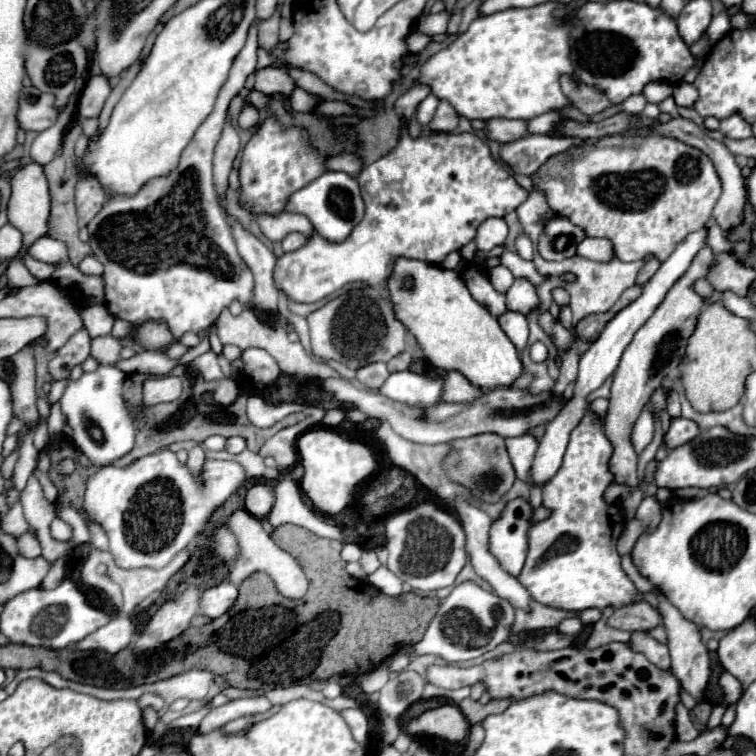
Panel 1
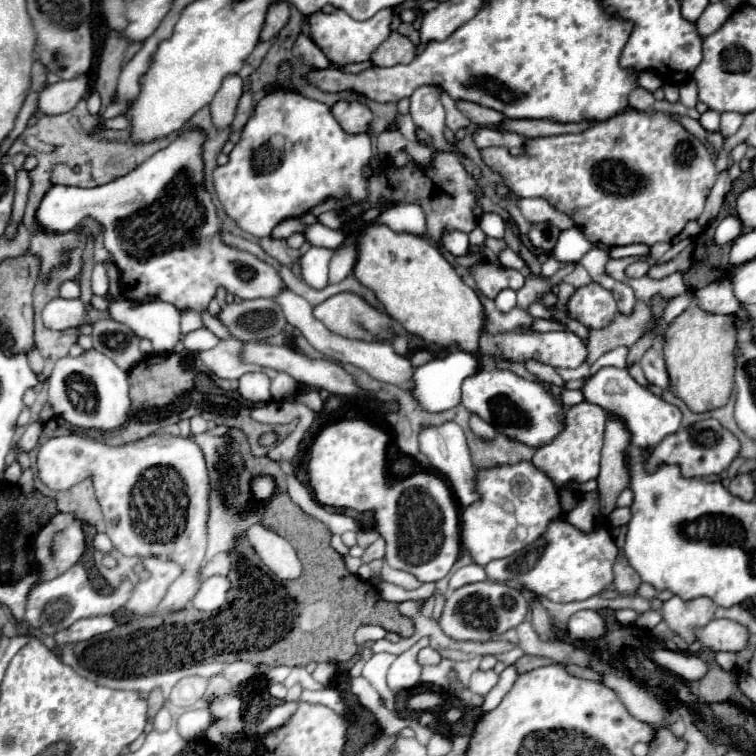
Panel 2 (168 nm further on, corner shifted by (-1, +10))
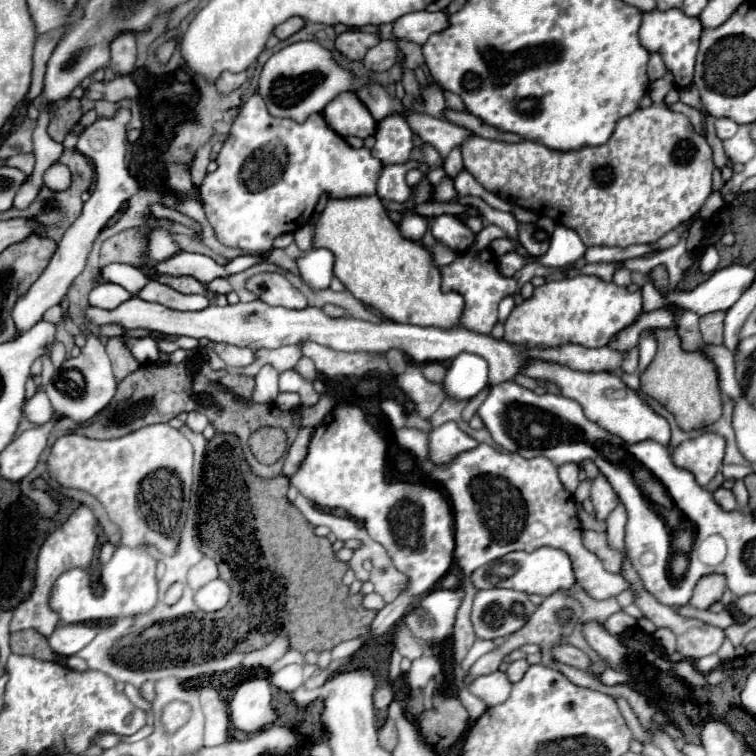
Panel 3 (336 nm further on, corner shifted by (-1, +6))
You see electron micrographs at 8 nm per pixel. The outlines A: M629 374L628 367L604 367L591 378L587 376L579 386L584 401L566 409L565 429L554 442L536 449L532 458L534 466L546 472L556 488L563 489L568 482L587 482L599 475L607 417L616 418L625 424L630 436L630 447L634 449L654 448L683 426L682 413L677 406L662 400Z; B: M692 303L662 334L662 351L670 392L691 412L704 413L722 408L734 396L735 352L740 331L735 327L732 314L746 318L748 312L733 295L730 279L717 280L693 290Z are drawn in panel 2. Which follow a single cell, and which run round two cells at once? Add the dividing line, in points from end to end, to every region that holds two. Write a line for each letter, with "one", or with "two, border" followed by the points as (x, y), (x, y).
A: two, border (583, 401), (598, 405), (607, 416)
B: two, border (693, 304), (710, 313), (731, 315)

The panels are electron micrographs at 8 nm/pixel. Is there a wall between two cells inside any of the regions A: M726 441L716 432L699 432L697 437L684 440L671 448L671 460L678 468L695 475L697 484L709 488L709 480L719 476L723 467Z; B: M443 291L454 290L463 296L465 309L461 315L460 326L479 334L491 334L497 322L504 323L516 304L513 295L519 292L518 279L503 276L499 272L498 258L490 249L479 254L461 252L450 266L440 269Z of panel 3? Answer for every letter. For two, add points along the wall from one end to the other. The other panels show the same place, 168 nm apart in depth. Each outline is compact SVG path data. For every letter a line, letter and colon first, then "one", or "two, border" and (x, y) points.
A: one
B: two, border (512, 295), (507, 295), (498, 304), (498, 321)

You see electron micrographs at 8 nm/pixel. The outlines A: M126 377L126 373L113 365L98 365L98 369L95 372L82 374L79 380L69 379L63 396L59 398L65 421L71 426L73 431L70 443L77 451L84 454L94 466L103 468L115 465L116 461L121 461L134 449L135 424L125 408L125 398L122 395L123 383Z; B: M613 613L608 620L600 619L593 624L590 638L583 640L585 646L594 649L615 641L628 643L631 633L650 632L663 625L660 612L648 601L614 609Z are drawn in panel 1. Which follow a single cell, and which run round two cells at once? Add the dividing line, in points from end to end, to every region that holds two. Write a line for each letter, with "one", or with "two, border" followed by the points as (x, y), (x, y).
A: one
B: two, border (605, 620), (605, 623), (612, 628), (622, 629), (630, 633)

